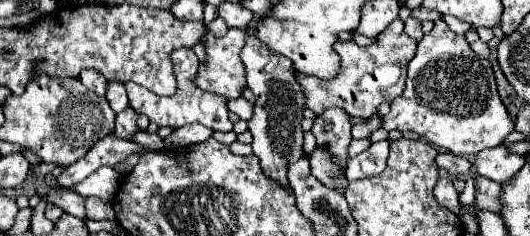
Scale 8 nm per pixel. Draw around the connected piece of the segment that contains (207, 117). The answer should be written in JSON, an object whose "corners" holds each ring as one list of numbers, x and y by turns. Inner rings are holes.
{"corners":[[178,50,172,54,172,62,174,62,174,72,176,72,176,80,178,80,178,90,174,96,170,98,160,98,154,92,134,84,134,82,126,82,126,90,128,90,128,100,130,106,138,112,138,114,146,114,152,122,156,122,158,126,170,126,170,128,180,128,184,124,190,122,200,122,208,128,212,128,214,132,230,132,232,130,232,122,228,120,228,108,226,108,226,100,222,96,198,90,198,86,194,86,194,74,198,72,198,58,192,50]]}

